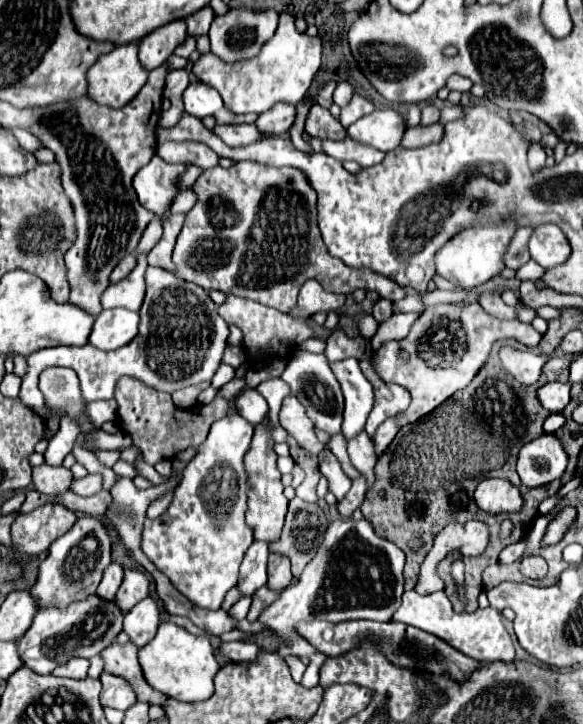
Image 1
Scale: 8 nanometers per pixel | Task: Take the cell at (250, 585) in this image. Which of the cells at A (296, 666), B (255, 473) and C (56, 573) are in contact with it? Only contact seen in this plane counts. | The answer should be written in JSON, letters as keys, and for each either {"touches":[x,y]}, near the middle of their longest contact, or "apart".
{"A":"apart","B":{"touches":[262,540]},"C":"apart"}

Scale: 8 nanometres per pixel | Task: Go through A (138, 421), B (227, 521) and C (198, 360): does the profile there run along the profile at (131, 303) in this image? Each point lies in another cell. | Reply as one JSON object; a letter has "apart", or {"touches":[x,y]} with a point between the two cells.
{"A":"apart","B":"apart","C":{"touches":[145,288]}}

